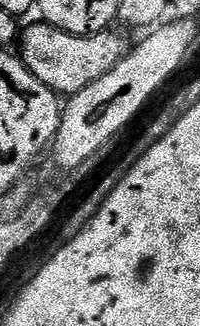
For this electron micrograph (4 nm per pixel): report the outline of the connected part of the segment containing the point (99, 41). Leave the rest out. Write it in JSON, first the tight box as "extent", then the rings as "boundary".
{"extent":[18,23,130,95],"boundary":[[[47,23],[32,25],[18,37],[18,56],[32,74],[53,93],[71,95],[90,87],[106,71],[110,71],[128,54],[130,41],[120,33],[105,31],[88,33],[84,37],[77,33],[67,33]]]}

